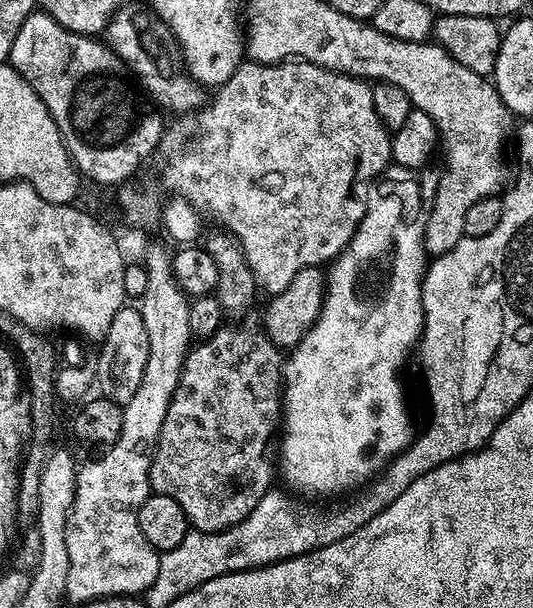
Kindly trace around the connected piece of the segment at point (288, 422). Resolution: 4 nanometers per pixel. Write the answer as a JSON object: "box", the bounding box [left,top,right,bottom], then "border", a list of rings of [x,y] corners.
{"box":[277,176,429,498],"border":[[[403,176],[407,178],[387,178],[384,177],[382,180],[376,181],[374,185],[370,187],[371,195],[368,193],[366,195],[365,201],[367,207],[363,213],[363,219],[359,222],[359,227],[353,232],[353,236],[349,240],[349,244],[345,249],[337,255],[335,259],[330,263],[329,269],[325,274],[325,293],[323,295],[322,306],[319,309],[319,315],[317,316],[315,322],[309,329],[305,332],[305,336],[301,339],[299,343],[294,346],[290,351],[291,354],[286,355],[285,361],[281,366],[281,427],[283,426],[283,443],[279,446],[279,462],[277,458],[277,470],[283,473],[283,478],[292,486],[295,490],[304,490],[311,498],[331,498],[334,494],[343,494],[346,490],[358,491],[360,487],[364,484],[370,483],[372,479],[376,477],[380,472],[386,471],[392,458],[397,457],[397,455],[406,450],[408,446],[411,445],[413,441],[413,433],[411,434],[411,414],[407,411],[407,398],[403,395],[403,382],[399,379],[399,373],[403,370],[403,365],[407,362],[407,357],[412,357],[413,351],[416,349],[417,343],[423,333],[423,276],[427,273],[427,268],[429,265],[429,255],[427,248],[423,243],[423,233],[425,232],[425,224],[427,223],[427,210],[425,209],[425,194],[423,198],[423,190],[414,182],[414,177]]]}

